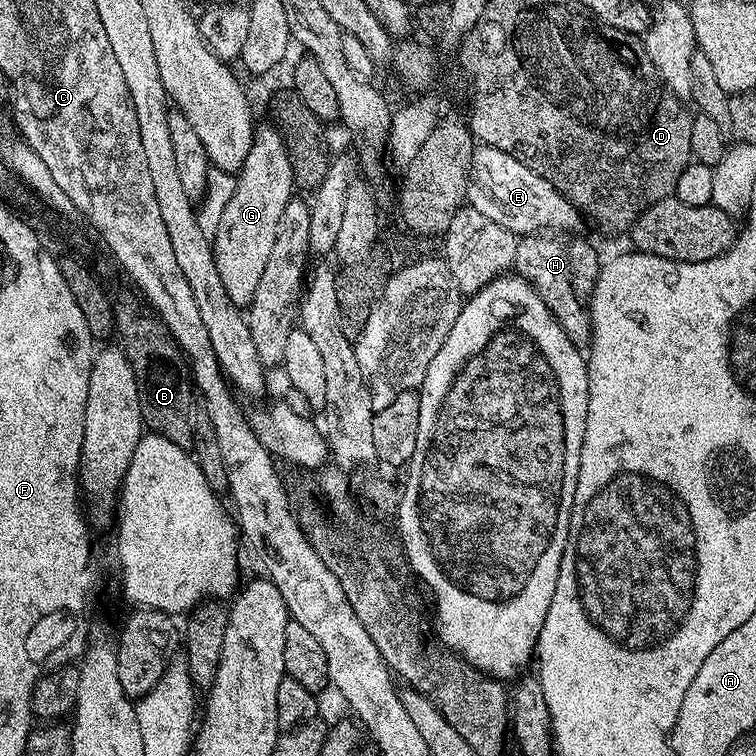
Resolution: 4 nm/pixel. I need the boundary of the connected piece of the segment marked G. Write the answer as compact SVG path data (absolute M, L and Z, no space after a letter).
M275 123L260 124L252 138L246 161L236 176L235 192L222 210L218 230L212 237L213 257L218 275L226 288L229 300L237 306L246 306L254 298L254 289L266 270L274 238L278 238L278 224L282 222L282 210L294 198L292 188L297 187L292 159Z

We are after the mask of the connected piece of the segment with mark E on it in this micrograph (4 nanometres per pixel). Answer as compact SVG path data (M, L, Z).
M480 144L471 149L466 200L474 210L486 214L491 221L498 222L500 226L515 234L540 234L545 230L560 230L556 228L576 228L580 220L582 221L581 213L553 184L546 182L540 174L534 174L534 170L518 162L518 158L510 158L506 150L492 148L489 144Z

